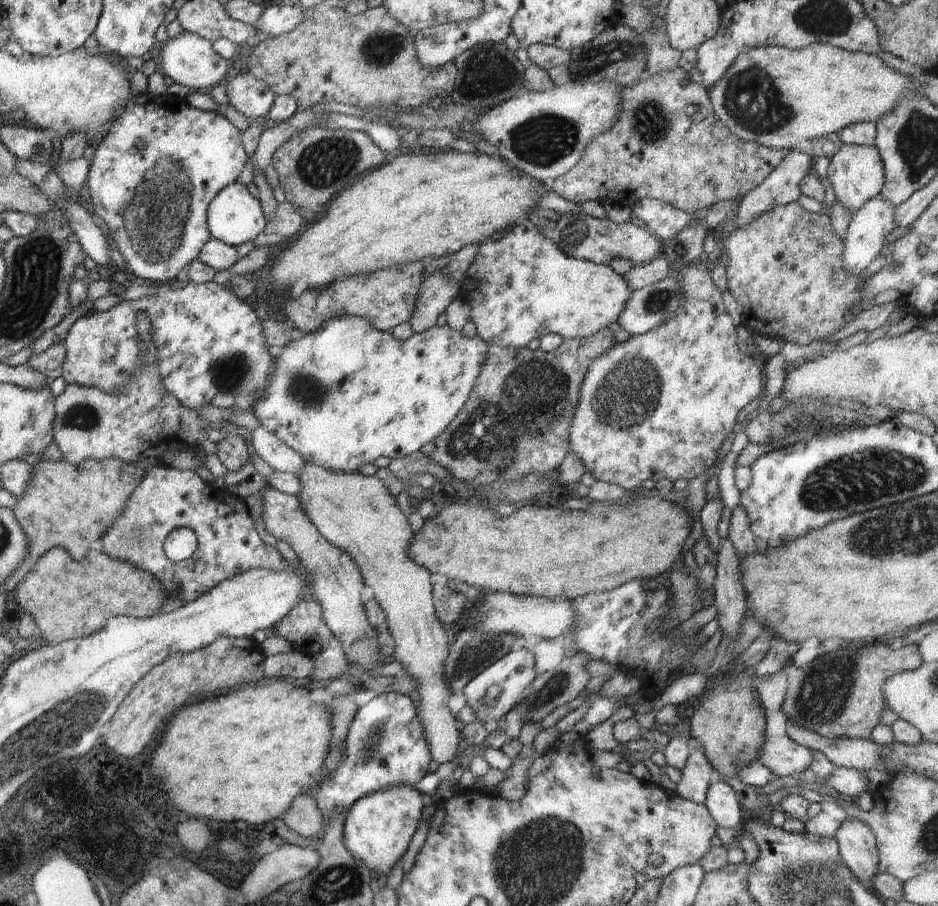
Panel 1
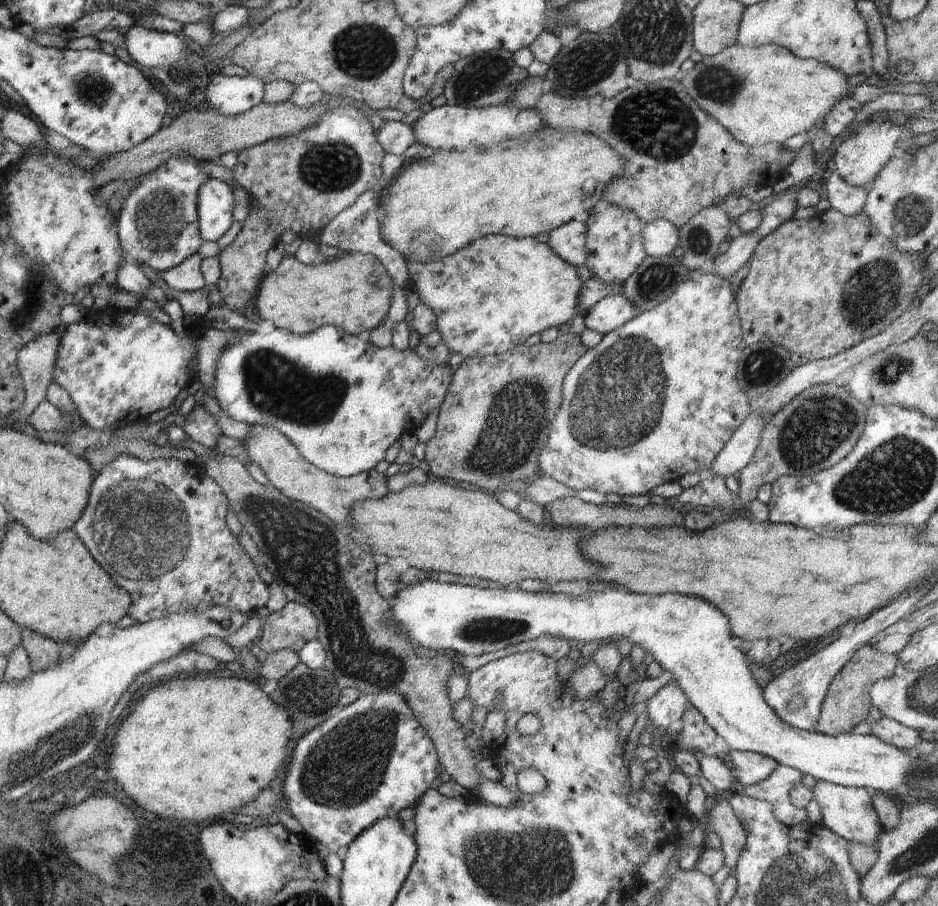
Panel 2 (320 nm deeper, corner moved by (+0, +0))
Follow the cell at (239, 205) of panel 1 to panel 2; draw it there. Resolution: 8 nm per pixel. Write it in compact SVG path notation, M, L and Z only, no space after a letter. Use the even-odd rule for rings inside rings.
M218 179L203 182L197 192L197 217L203 241L217 242L232 226L234 184Z

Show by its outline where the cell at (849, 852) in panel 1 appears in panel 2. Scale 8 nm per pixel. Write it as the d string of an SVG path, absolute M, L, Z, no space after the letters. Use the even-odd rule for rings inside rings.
M816 781L810 788L813 800L821 808L822 826L832 830L848 842L876 846L877 838L884 832L879 816L873 807L872 791L866 787L845 787L828 781Z

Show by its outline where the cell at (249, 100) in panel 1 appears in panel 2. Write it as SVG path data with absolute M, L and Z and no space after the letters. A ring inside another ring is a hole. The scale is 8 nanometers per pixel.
M211 70L210 78L204 90L205 105L221 115L236 116L263 102L265 84L254 75L227 77Z

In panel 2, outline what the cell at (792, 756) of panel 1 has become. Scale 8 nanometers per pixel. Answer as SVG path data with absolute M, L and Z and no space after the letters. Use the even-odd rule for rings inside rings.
M732 751L728 755L728 764L736 770L734 774L744 786L762 782L779 765L773 758L750 751Z

